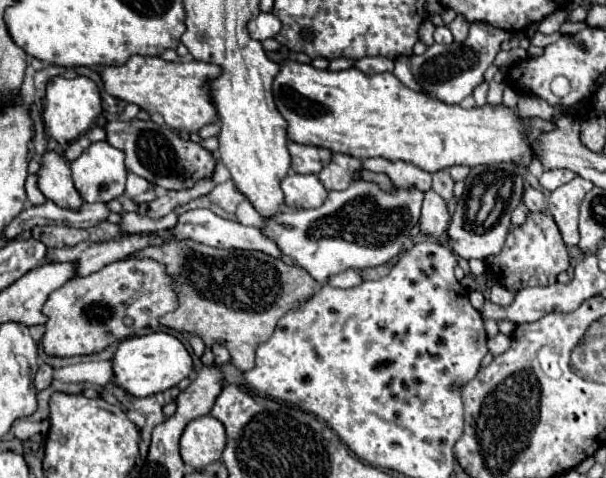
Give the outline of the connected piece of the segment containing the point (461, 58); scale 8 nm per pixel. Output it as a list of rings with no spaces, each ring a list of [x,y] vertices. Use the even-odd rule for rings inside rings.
[[[471,23],[469,25],[469,37],[465,43],[457,45],[431,45],[423,55],[411,55],[411,57],[397,57],[395,59],[395,71],[393,75],[409,89],[425,93],[429,97],[435,97],[447,105],[461,103],[471,91],[483,83],[485,69],[493,63],[495,55],[501,49],[503,41],[509,41],[511,33],[491,27],[489,23]]]

